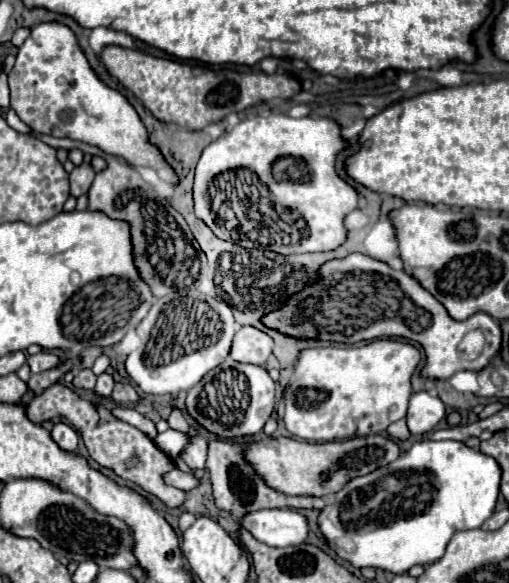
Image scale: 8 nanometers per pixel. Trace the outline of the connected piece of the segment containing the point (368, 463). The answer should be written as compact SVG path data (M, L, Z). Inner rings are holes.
M382 435L354 437L348 441L332 443L306 443L290 437L266 437L262 441L250 443L244 449L246 461L252 469L266 481L268 487L284 495L310 495L326 497L338 493L350 479L368 475L370 471L392 463L400 455L394 441Z

